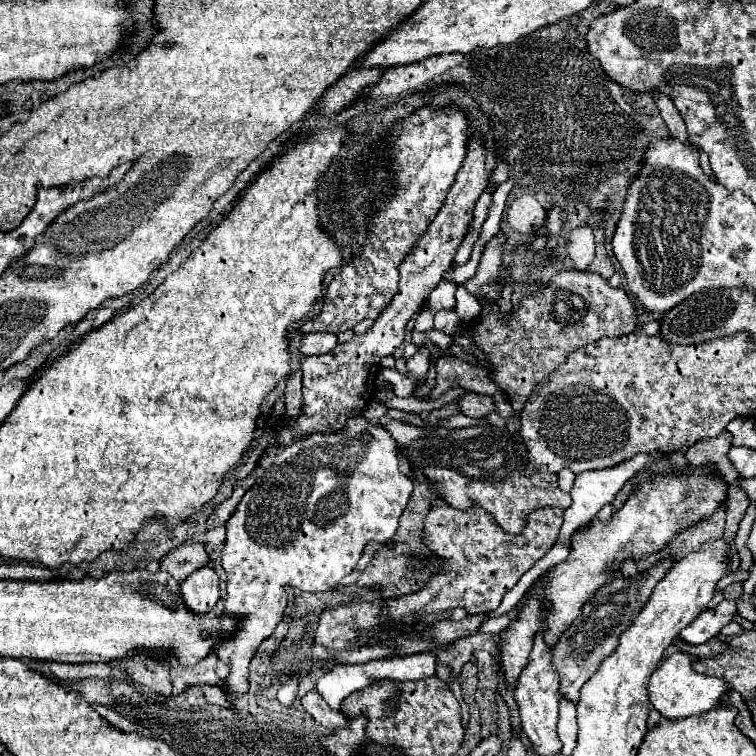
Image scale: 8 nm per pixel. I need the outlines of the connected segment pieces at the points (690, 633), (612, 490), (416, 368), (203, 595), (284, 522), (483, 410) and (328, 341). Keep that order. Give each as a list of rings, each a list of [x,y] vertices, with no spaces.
[[[721,601],[715,609],[707,609],[701,613],[689,627],[685,627],[679,633],[679,639],[685,641],[687,645],[699,645],[709,641],[719,633],[719,629],[727,623],[731,623],[731,617],[737,613],[735,601]]]
[[[639,453],[635,457],[631,457],[629,461],[623,461],[621,465],[613,465],[609,469],[595,469],[595,471],[585,471],[585,473],[579,473],[577,479],[575,479],[575,485],[571,489],[571,507],[565,509],[565,515],[563,515],[563,525],[561,525],[561,533],[559,533],[559,539],[555,541],[555,545],[551,547],[551,551],[536,563],[529,571],[527,571],[517,582],[517,584],[509,590],[503,597],[499,607],[496,610],[488,612],[489,619],[497,618],[505,613],[509,612],[523,597],[528,588],[544,573],[547,573],[551,567],[559,565],[561,561],[565,561],[569,557],[569,541],[573,537],[573,533],[579,529],[579,527],[585,527],[597,513],[603,505],[609,505],[615,495],[623,489],[623,485],[635,477],[637,473],[645,471],[651,463],[655,461],[655,453]]]
[[[419,347],[419,351],[407,359],[407,375],[417,381],[417,385],[423,385],[427,379],[427,373],[430,368],[430,351],[425,347]]]
[[[205,565],[181,581],[181,593],[187,607],[195,613],[209,613],[219,601],[219,575],[213,567]]]
[[[364,416],[352,417],[347,421],[345,429],[341,433],[313,433],[313,435],[307,435],[305,439],[285,447],[285,449],[279,449],[277,455],[275,455],[275,461],[271,467],[267,467],[263,471],[263,475],[257,479],[257,483],[243,495],[241,499],[241,505],[237,505],[235,513],[231,515],[231,519],[227,521],[227,539],[225,539],[225,545],[223,545],[223,551],[221,551],[221,563],[225,567],[225,573],[227,573],[227,597],[225,597],[225,609],[223,613],[225,615],[239,615],[241,617],[241,625],[237,629],[237,633],[219,645],[217,649],[217,657],[229,665],[229,675],[225,677],[225,691],[227,691],[227,701],[231,703],[231,709],[235,709],[235,699],[245,695],[249,691],[249,663],[251,663],[251,657],[255,655],[255,651],[259,649],[259,645],[275,631],[277,623],[283,619],[283,611],[285,611],[285,605],[287,605],[287,587],[299,587],[301,591],[311,591],[311,593],[317,593],[317,591],[331,591],[339,585],[339,581],[347,575],[353,573],[355,565],[359,563],[361,555],[363,555],[363,549],[369,541],[379,541],[379,543],[385,543],[387,539],[393,537],[395,529],[397,529],[397,519],[399,515],[403,513],[405,505],[407,505],[407,499],[413,491],[413,483],[409,477],[405,477],[399,467],[397,467],[397,441],[392,437],[391,433],[387,429],[383,429],[381,425],[373,425]]]
[[[465,393],[459,399],[459,407],[461,407],[461,413],[465,413],[469,417],[487,417],[489,413],[497,411],[493,397],[479,395],[479,393]]]
[[[309,333],[303,337],[301,353],[303,355],[325,355],[337,345],[335,333]]]

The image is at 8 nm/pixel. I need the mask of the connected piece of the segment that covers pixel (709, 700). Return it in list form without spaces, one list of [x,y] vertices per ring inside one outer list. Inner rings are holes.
[[[677,651],[669,655],[649,681],[649,701],[665,719],[683,719],[689,715],[701,715],[721,703],[721,697],[729,693],[729,685],[721,677],[709,677],[693,671],[693,657]]]

